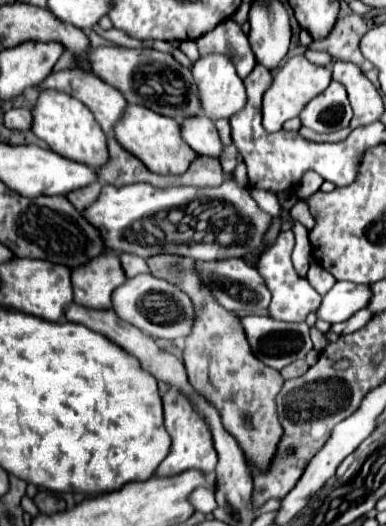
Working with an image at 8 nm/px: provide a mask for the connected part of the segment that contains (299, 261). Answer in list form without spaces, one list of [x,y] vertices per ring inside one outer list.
[[[292,220],[292,222],[294,222],[292,232],[296,234],[296,246],[292,250],[292,264],[294,264],[296,272],[298,272],[298,276],[306,278],[306,272],[308,272],[308,266],[310,266],[310,260],[308,260],[310,258],[308,230],[300,222],[296,222],[296,220]]]

